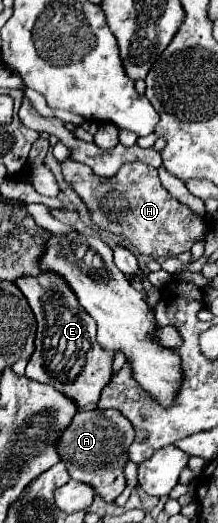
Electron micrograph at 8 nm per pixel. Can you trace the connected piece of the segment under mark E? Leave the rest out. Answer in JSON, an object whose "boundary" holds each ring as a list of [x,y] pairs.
{"boundary":[[[44,270],[38,276],[22,276],[22,278],[18,278],[16,286],[26,296],[28,304],[36,316],[36,322],[38,322],[36,350],[26,366],[26,376],[32,380],[44,382],[44,384],[52,384],[56,390],[68,394],[74,402],[78,402],[78,408],[86,408],[86,406],[96,404],[102,388],[112,378],[114,354],[102,350],[100,344],[96,342],[96,326],[94,326],[92,316],[86,310],[82,310],[76,294],[70,290],[70,286],[66,286],[66,282],[62,282],[62,278],[58,278],[56,274],[50,274],[50,270]]]}

